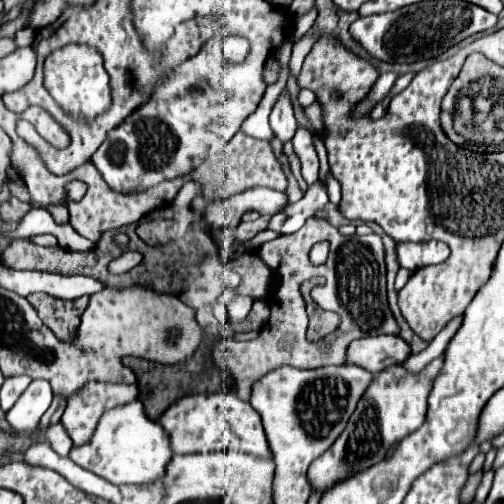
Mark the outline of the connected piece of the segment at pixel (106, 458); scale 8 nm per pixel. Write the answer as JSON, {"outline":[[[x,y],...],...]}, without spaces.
{"outline":[[[140,401],[128,403],[126,407],[114,407],[114,411],[106,411],[106,415],[102,415],[98,421],[94,439],[86,447],[72,447],[70,451],[70,459],[74,459],[74,463],[114,485],[156,483],[166,473],[166,465],[172,461],[172,457],[174,451],[166,431],[156,421],[146,417]]]}

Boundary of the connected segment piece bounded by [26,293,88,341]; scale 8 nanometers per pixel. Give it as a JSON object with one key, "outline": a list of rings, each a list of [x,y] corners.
{"outline":[[[34,293],[34,295],[28,295],[26,299],[30,301],[30,305],[34,305],[42,323],[46,323],[46,327],[58,333],[58,339],[64,339],[64,341],[74,337],[74,331],[80,323],[80,315],[88,307],[88,297],[66,301],[66,299],[50,297],[46,293]]]}

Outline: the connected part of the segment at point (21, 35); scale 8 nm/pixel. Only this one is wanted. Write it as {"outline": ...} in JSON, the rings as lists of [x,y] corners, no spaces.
{"outline":[[[25,27],[17,31],[14,38],[18,47],[30,46],[34,41],[35,32],[32,29]]]}

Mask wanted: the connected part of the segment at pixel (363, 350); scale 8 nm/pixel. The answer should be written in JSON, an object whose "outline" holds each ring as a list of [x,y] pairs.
{"outline":[[[378,335],[356,339],[348,347],[348,363],[360,365],[372,373],[384,371],[390,365],[404,363],[412,355],[410,345],[398,335]]]}

